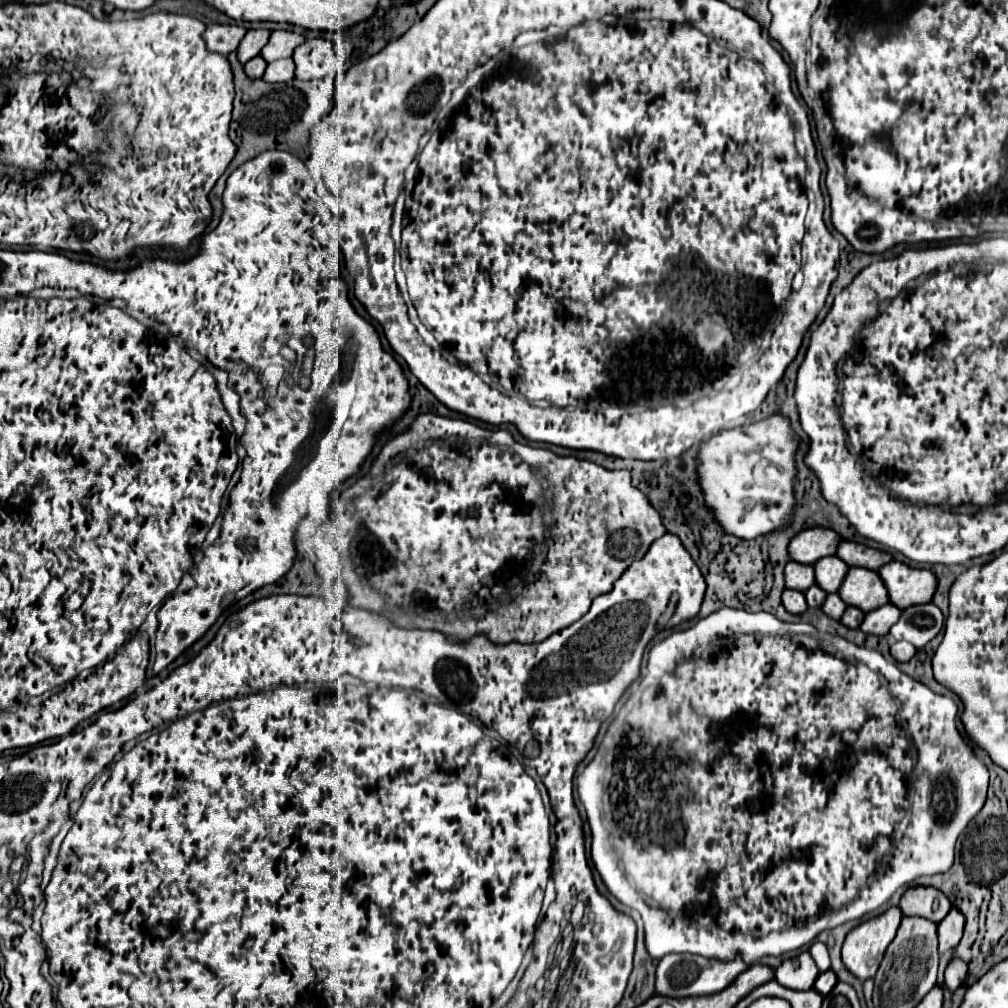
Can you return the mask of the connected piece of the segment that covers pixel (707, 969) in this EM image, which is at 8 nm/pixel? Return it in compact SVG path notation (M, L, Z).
M673 953L665 955L659 961L657 967L657 993L665 997L691 997L691 995L713 995L729 987L739 973L749 969L747 963L741 963L741 959L731 961L719 961L719 959L705 959L703 955L691 955L691 953Z

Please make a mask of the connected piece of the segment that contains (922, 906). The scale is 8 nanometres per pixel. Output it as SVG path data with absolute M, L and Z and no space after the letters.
M911 887L903 893L899 907L903 915L919 915L939 923L951 909L947 895L935 887Z

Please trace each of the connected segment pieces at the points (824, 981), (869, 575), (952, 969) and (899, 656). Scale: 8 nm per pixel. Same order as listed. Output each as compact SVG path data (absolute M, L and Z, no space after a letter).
M829 969L829 971L825 971L825 973L821 973L821 975L817 977L815 989L817 989L821 995L827 995L827 993L835 987L835 983L837 983L837 975L833 975L833 971Z
M863 567L849 569L849 573L839 589L839 597L847 605L857 607L863 613L869 613L869 611L889 603L889 595L885 591L885 585L881 583L881 577L875 571L863 569Z
M953 957L945 969L945 987L949 991L955 991L965 981L965 975L967 975L967 965L961 959Z
M897 641L897 643L891 645L891 655L893 655L893 659L899 661L899 663L909 661L915 653L917 653L917 649L915 649L911 643L907 643L907 641Z

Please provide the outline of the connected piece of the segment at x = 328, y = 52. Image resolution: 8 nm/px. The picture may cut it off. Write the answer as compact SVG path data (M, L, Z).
M323 37L307 39L293 53L293 61L295 61L295 79L311 81L325 77L335 69L335 51L331 41Z

